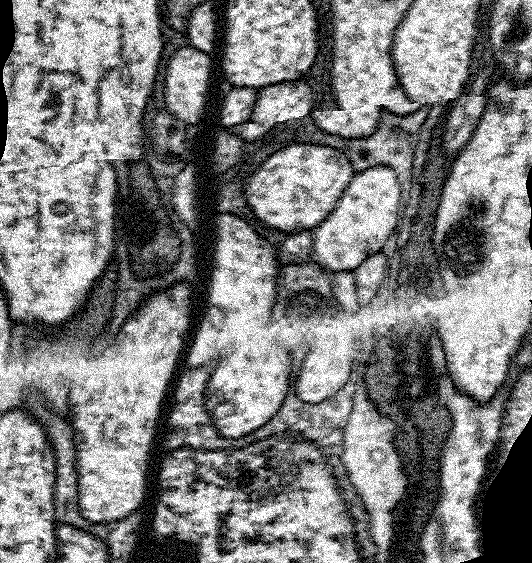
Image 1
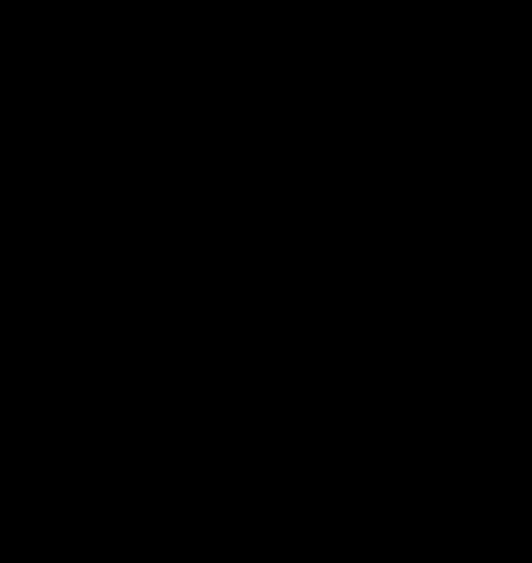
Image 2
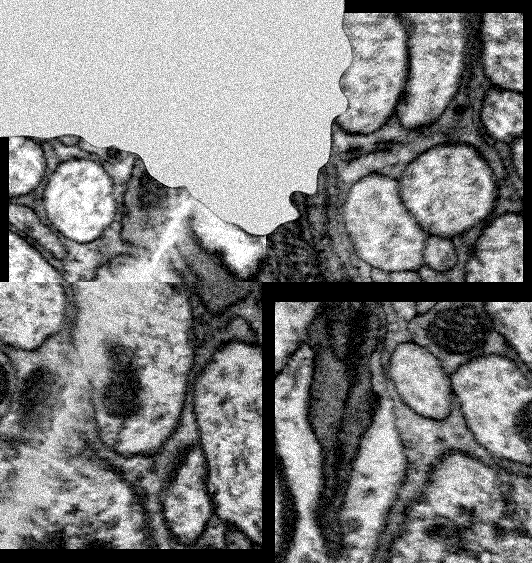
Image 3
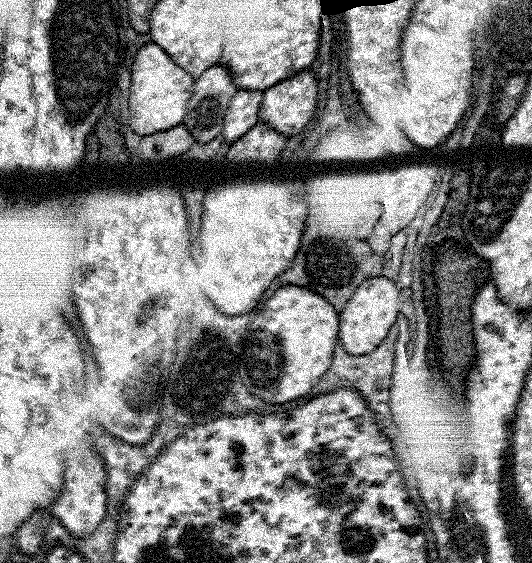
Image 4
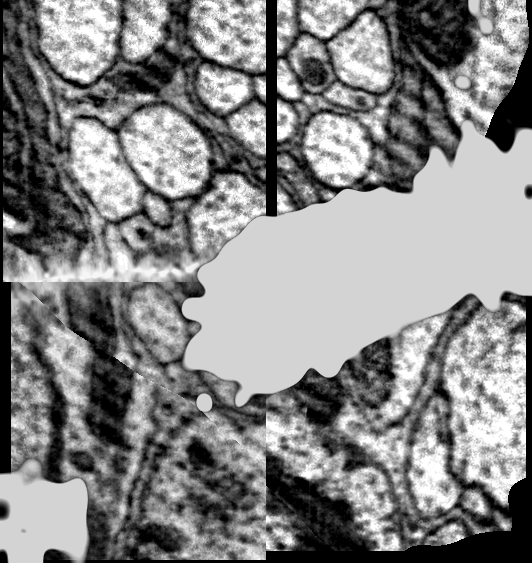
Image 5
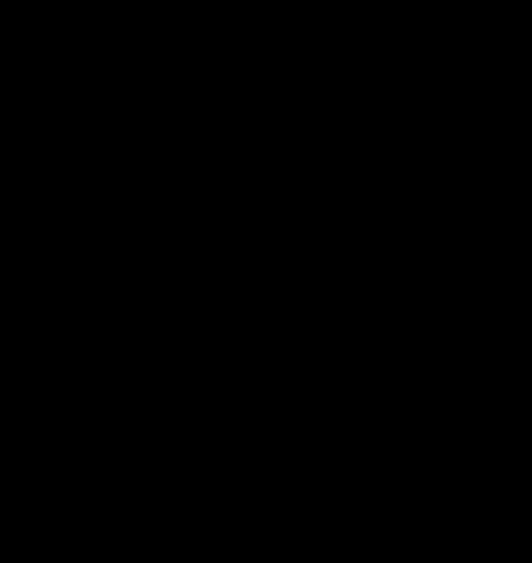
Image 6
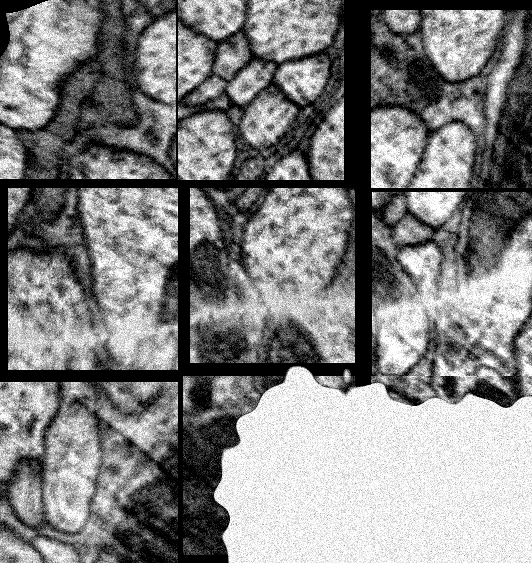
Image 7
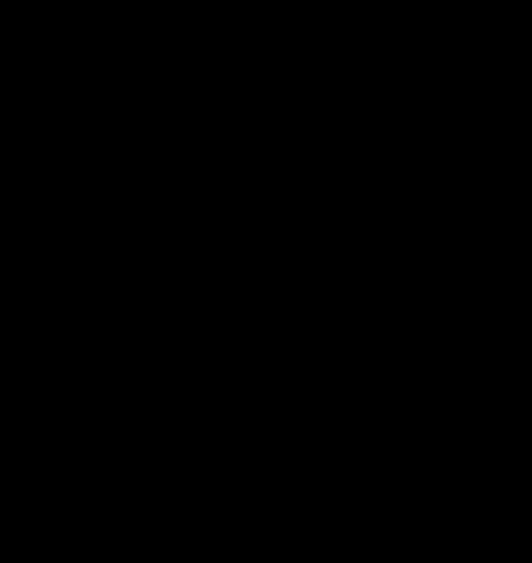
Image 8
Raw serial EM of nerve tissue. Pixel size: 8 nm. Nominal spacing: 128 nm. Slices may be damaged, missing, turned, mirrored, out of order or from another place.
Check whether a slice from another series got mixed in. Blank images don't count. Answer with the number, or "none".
none

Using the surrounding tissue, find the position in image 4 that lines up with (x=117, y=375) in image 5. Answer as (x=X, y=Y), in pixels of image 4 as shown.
(x=444, y=376)

